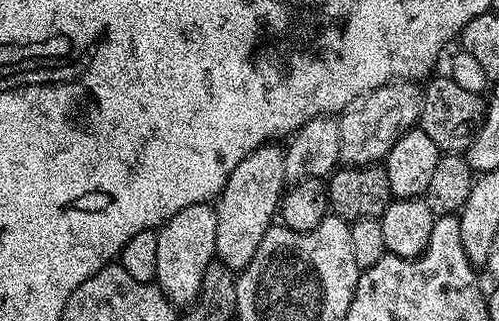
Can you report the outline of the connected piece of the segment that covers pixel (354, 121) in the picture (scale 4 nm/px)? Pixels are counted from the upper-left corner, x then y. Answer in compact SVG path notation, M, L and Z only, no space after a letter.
M393 80L392 83L360 97L339 117L341 161L353 168L380 164L401 134L419 121L423 101L423 87L411 80Z

